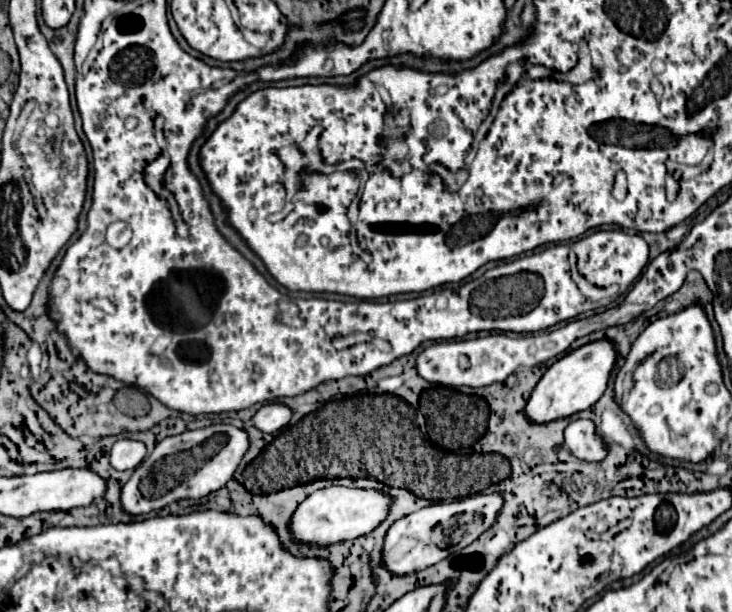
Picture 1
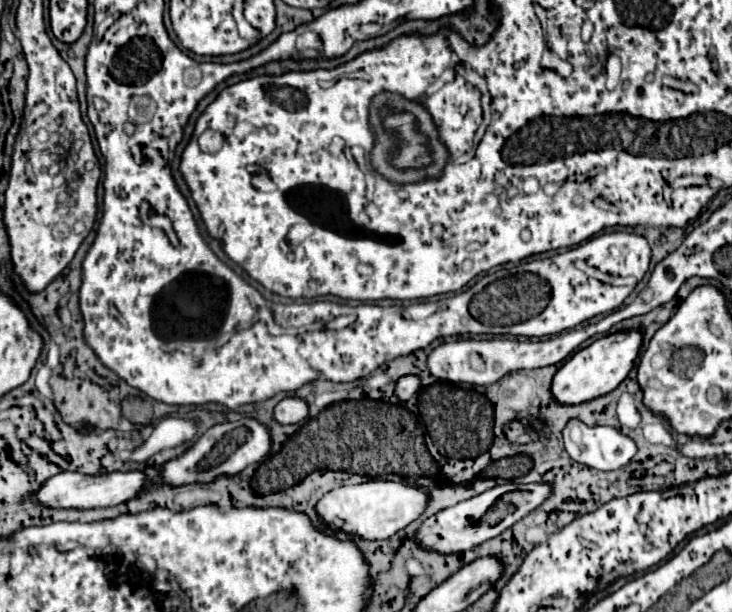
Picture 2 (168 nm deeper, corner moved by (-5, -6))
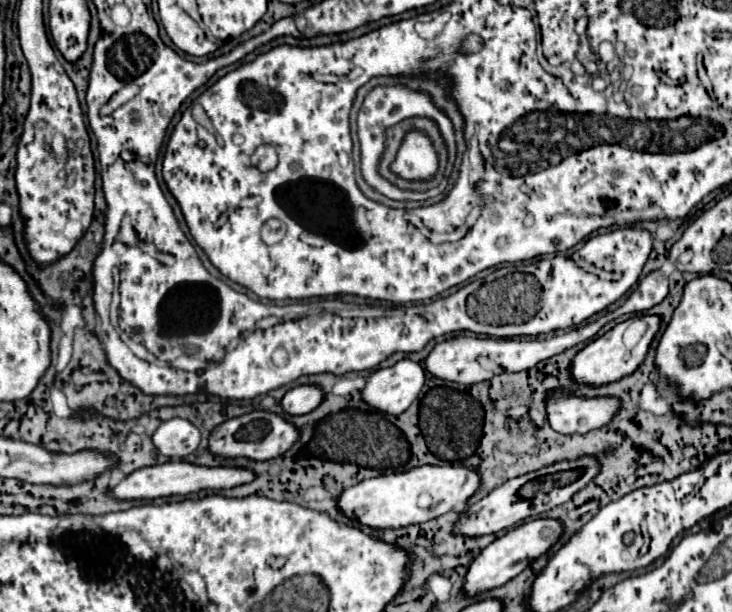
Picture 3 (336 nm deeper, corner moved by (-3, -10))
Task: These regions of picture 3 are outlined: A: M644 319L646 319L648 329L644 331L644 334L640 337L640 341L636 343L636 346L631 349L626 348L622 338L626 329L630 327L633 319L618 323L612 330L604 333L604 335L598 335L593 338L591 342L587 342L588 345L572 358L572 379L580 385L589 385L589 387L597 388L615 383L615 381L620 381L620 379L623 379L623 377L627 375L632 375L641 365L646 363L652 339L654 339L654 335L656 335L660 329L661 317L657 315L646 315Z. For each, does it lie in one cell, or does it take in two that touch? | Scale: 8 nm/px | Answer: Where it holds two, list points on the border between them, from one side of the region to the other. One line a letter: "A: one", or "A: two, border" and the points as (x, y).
A: one

